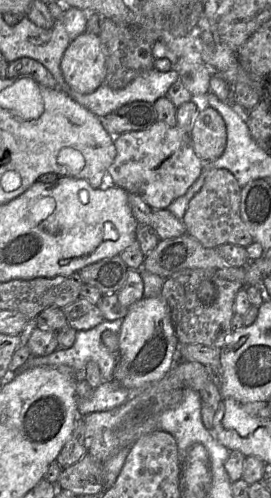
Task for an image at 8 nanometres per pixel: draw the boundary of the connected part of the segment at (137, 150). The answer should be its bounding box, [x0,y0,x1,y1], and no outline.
[106,121,204,210]

